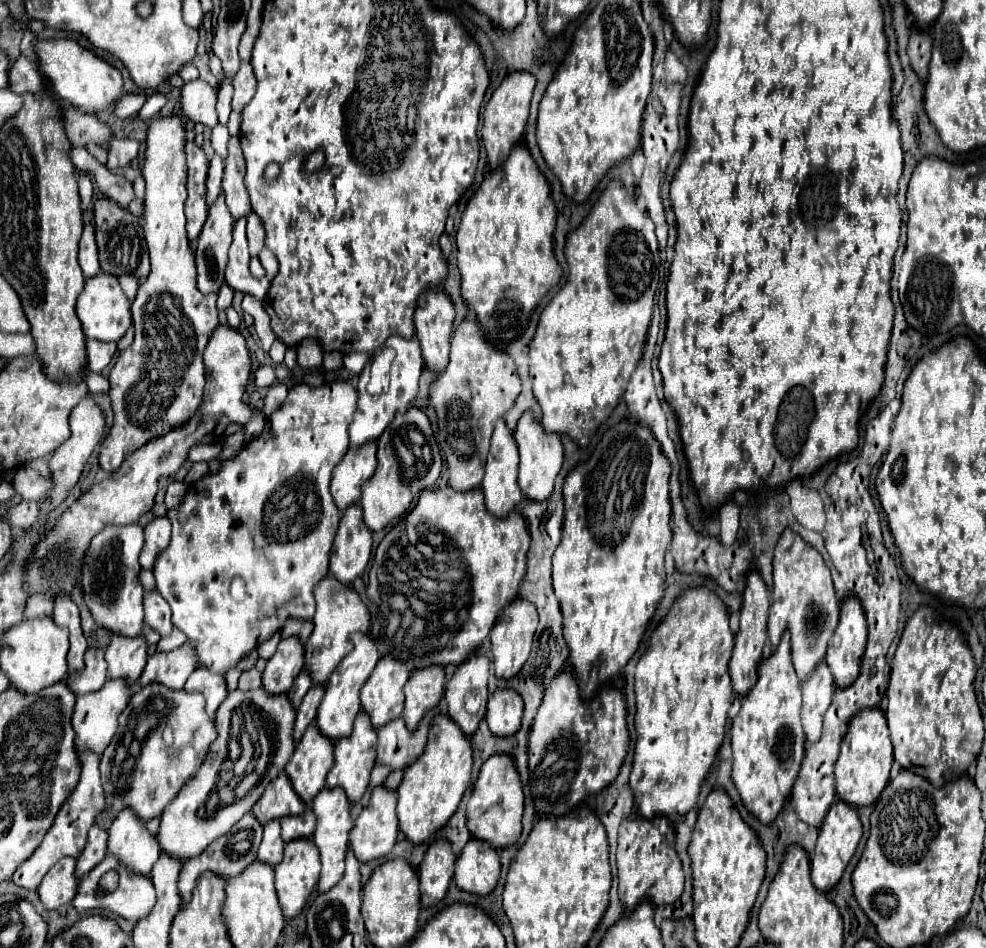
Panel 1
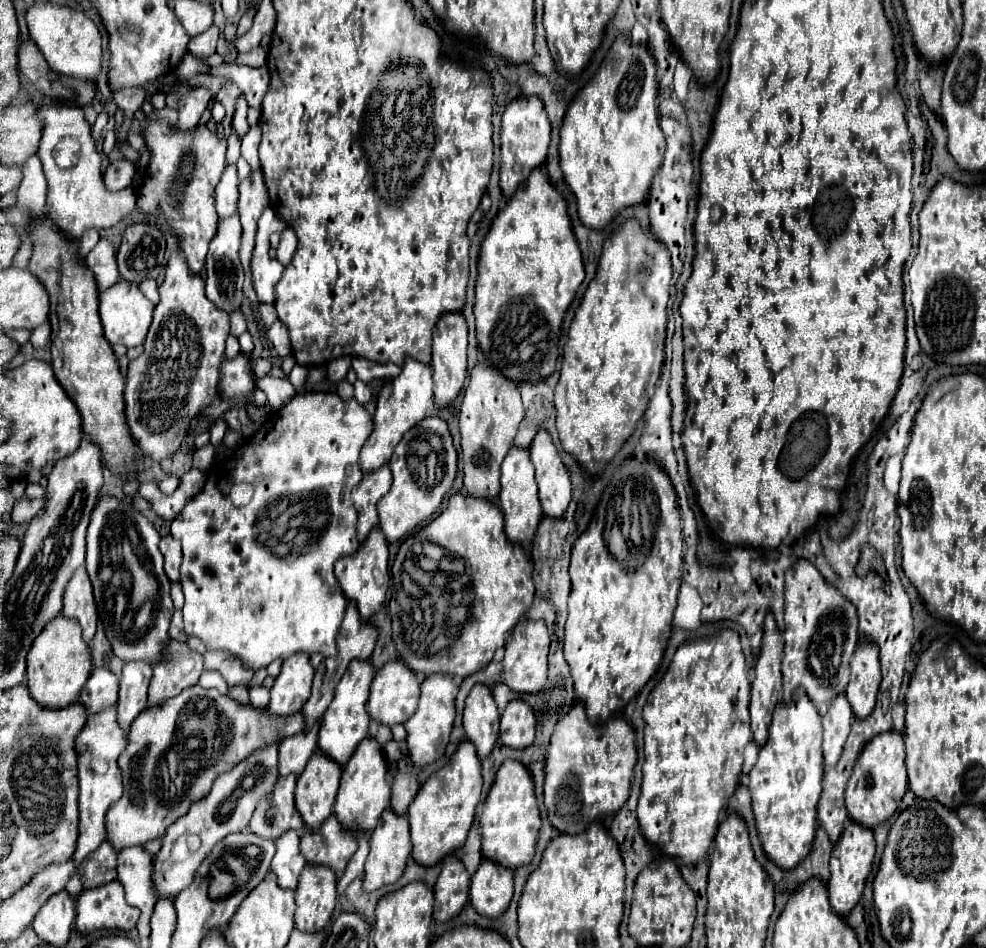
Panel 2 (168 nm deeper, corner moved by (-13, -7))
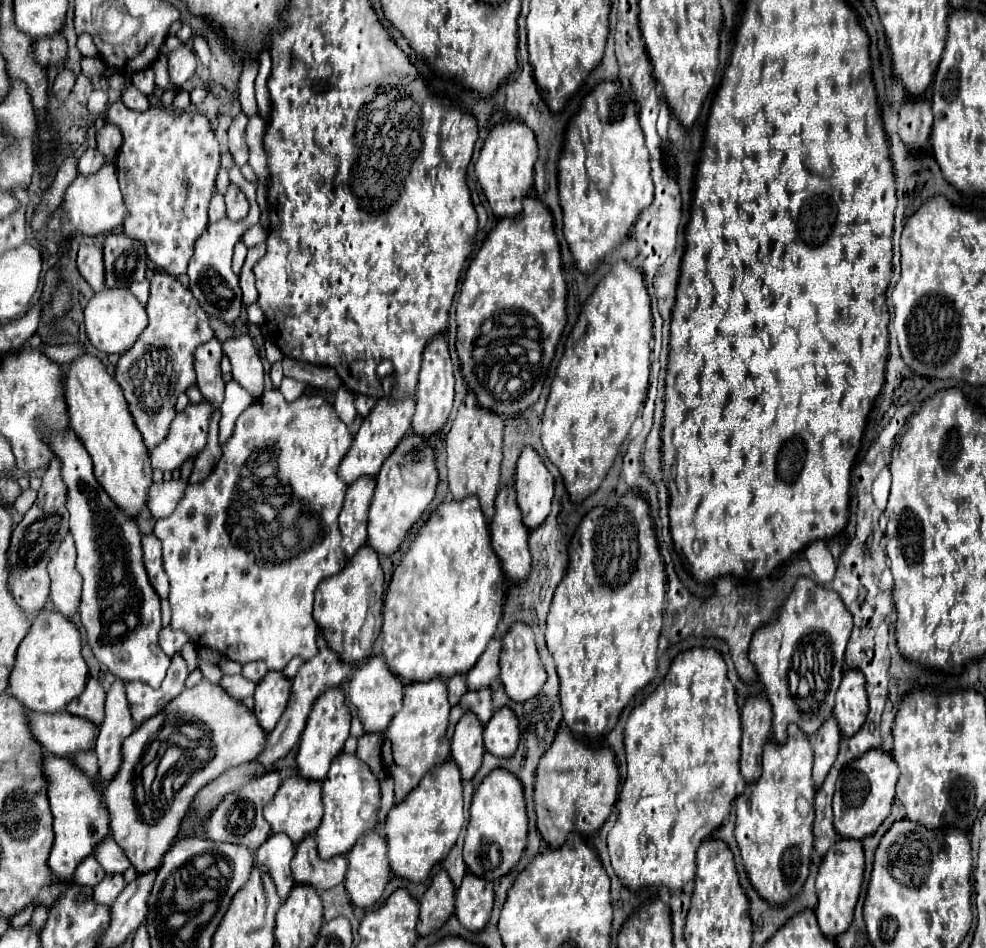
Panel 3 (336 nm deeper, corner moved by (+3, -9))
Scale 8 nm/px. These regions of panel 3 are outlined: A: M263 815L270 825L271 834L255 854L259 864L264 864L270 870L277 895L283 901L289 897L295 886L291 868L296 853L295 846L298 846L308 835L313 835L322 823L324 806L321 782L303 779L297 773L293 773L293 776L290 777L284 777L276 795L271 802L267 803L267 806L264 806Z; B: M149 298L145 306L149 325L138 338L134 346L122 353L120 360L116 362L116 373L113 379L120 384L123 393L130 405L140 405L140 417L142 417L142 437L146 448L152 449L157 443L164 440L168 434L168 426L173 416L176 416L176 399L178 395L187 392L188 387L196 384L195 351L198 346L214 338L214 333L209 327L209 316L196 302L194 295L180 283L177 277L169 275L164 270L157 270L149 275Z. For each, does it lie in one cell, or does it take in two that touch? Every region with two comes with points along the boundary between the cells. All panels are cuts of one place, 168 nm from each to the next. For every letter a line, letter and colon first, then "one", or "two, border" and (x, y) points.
A: two, border (271, 833), (283, 832), (295, 845)
B: one

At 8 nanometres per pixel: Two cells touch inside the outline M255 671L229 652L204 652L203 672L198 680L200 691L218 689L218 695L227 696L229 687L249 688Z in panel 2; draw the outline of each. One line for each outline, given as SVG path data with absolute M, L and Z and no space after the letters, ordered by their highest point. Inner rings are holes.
M204 652L203 671L220 674L229 687L249 688L255 671L247 668L244 661L229 652Z
M203 671L198 683L200 687L200 691L204 691L204 689L218 689L218 695L227 696L229 693L229 685L226 684L226 681L223 677L215 671Z

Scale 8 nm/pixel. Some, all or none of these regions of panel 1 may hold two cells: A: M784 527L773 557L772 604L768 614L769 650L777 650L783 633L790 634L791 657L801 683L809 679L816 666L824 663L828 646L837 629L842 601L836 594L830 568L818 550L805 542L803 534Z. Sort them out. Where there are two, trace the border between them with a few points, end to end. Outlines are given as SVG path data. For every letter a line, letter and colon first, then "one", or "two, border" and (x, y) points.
A: one

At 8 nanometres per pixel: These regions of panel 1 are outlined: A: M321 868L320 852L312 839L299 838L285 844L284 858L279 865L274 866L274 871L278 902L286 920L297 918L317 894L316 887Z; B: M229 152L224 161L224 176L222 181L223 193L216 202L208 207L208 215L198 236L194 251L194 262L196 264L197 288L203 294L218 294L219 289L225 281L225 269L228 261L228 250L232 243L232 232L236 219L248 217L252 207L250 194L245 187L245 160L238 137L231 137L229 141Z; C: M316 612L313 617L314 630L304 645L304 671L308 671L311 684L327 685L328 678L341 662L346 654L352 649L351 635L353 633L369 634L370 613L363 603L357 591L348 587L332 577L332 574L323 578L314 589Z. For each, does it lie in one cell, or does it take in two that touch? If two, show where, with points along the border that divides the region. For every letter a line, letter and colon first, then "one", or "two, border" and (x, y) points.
A: one
B: two, border (223, 192), (229, 213), (235, 219)
C: one

